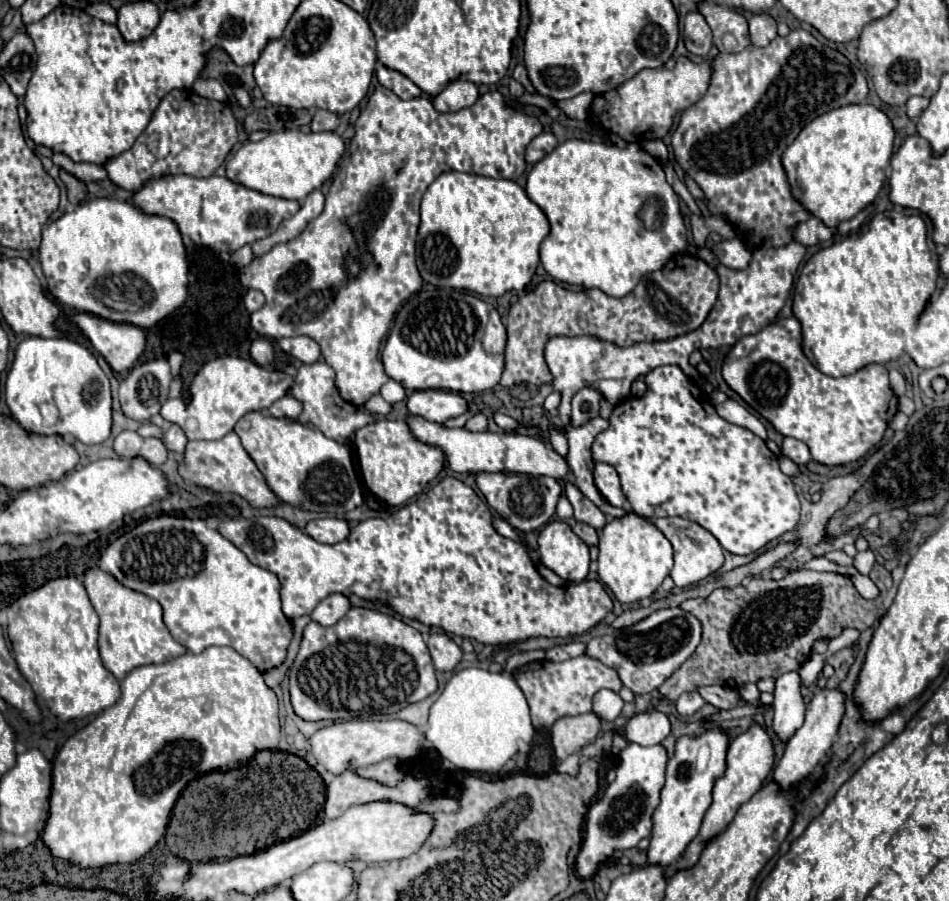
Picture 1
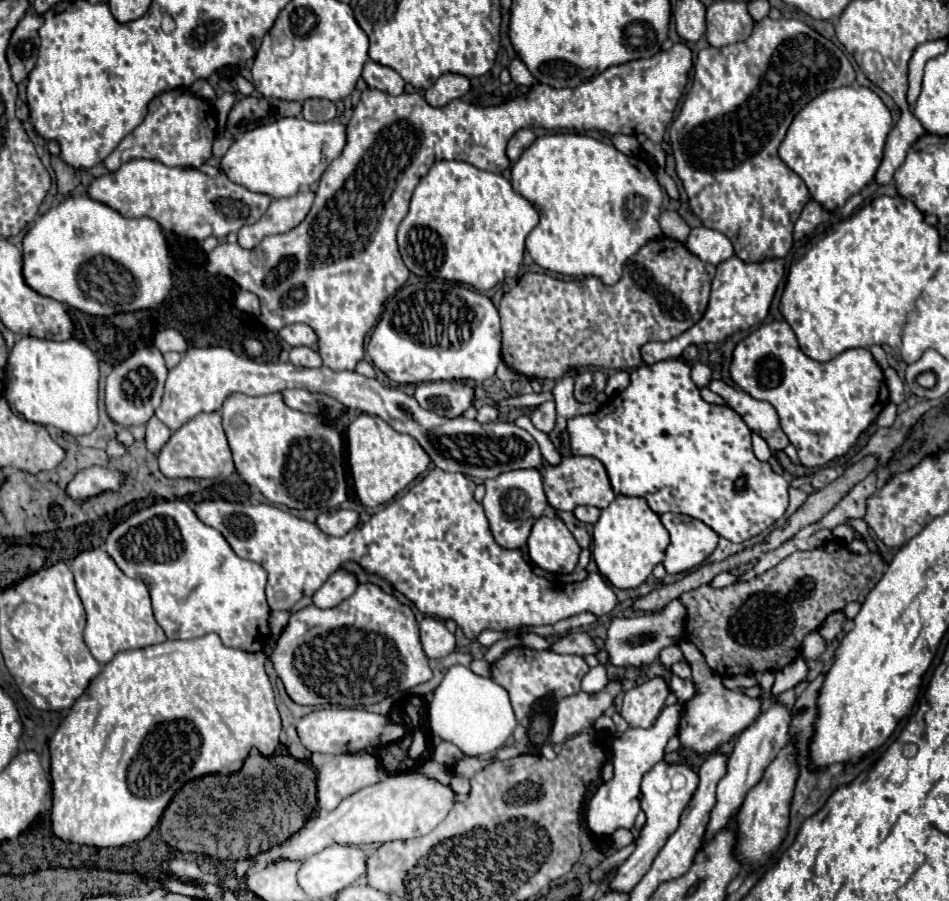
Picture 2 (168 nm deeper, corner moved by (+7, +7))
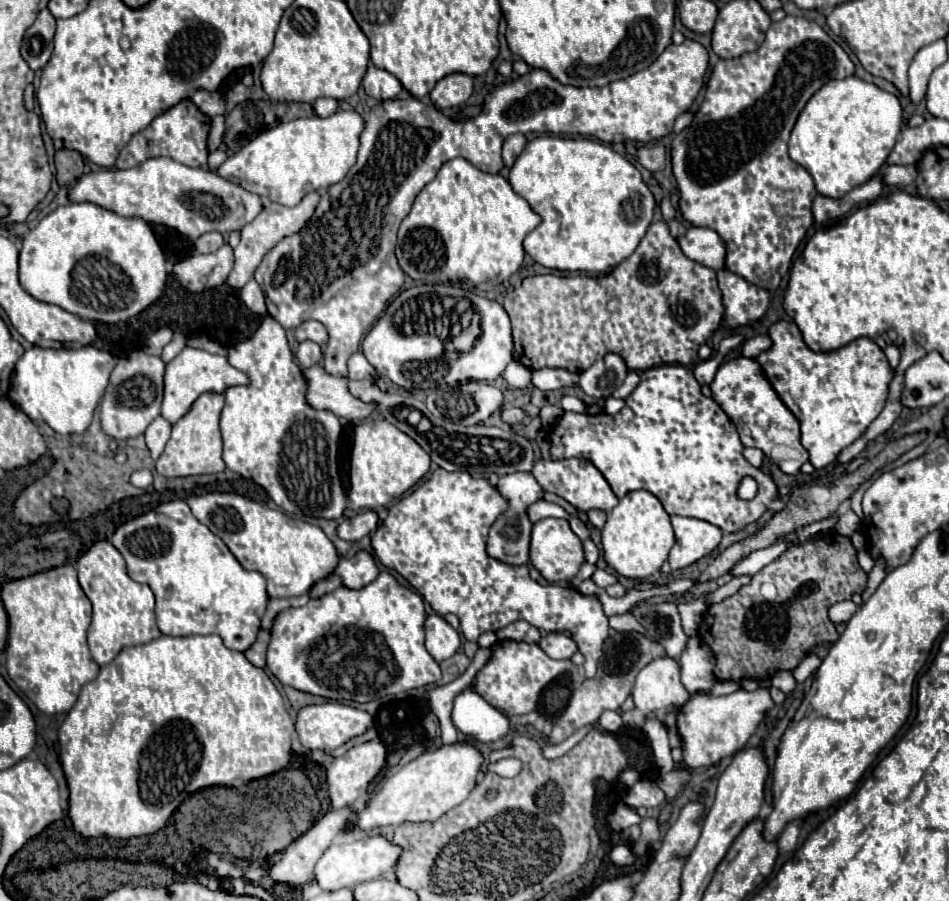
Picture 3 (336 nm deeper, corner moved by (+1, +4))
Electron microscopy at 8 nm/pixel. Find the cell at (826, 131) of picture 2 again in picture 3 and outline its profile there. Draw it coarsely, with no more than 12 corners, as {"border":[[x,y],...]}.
{"border":[[856,75],[810,97],[788,141],[818,193],[880,171],[896,95]]}

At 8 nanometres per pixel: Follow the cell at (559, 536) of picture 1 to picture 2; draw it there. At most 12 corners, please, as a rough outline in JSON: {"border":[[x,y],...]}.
{"border":[[540,516],[528,536],[530,560],[570,574],[580,546],[558,516]]}

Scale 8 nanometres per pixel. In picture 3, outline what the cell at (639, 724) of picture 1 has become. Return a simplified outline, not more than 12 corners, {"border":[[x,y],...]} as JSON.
{"border":[[656,657],[636,677],[636,719],[682,707],[680,665]]}

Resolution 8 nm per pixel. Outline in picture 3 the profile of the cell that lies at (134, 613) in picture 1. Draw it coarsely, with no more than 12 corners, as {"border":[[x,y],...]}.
{"border":[[110,541],[74,563],[100,667],[162,635],[152,589]]}

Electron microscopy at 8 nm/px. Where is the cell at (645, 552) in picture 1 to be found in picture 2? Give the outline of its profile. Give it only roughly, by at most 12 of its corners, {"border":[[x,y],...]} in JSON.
{"border":[[616,496],[592,558],[616,588],[638,588],[670,536],[644,498]]}

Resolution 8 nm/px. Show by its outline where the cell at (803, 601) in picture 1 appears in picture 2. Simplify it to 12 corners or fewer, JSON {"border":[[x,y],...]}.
{"border":[[832,540],[678,598],[722,678],[778,672],[882,578]]}

